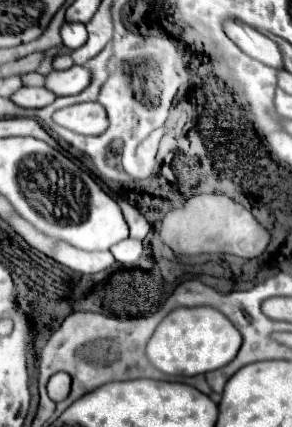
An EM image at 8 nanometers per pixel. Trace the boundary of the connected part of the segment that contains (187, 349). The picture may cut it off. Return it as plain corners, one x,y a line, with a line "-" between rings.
176,307
156,327
148,341
150,363
168,375
200,375
228,365
242,345
240,331
214,307

